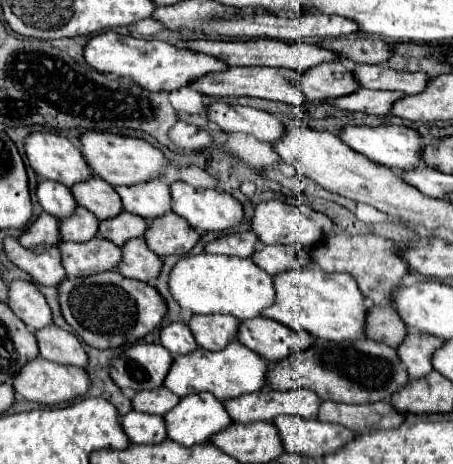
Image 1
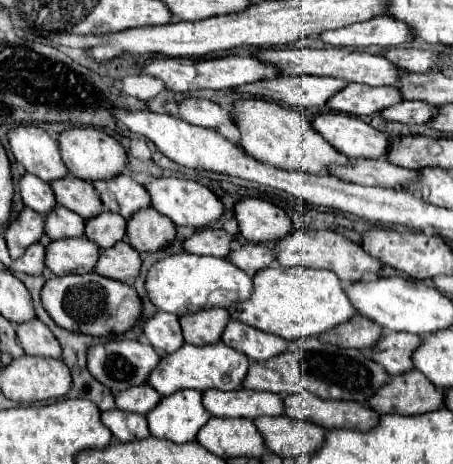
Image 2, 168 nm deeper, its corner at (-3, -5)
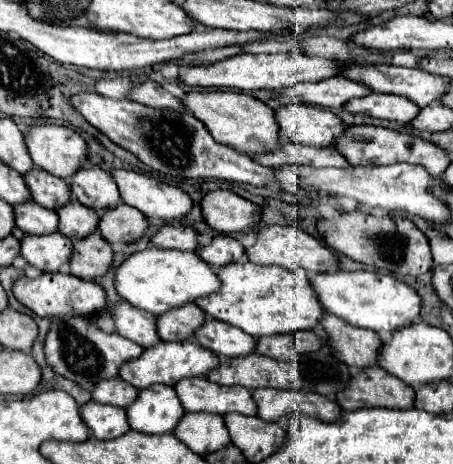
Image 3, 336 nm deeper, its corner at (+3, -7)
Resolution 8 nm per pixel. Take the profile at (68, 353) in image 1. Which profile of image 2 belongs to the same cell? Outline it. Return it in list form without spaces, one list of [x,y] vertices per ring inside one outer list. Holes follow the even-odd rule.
[[[38,318],[34,322],[20,322],[16,324],[16,338],[26,354],[30,356],[46,356],[46,358],[60,358],[62,350],[54,334],[42,324]]]

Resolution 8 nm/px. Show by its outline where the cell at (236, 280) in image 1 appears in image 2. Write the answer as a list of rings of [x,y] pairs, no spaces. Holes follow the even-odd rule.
[[[182,252],[182,254],[166,256],[160,262],[156,262],[146,274],[144,288],[148,292],[150,302],[158,310],[184,316],[184,314],[192,314],[192,312],[214,308],[214,306],[228,308],[236,302],[250,298],[252,278],[240,268],[236,268],[232,262],[228,262],[226,258],[198,256],[198,254],[194,256],[194,254]]]

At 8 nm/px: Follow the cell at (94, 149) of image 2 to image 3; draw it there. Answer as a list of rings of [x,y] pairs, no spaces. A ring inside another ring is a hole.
[[[32,126],[26,144],[34,164],[58,178],[74,176],[90,156],[84,138],[68,126]]]

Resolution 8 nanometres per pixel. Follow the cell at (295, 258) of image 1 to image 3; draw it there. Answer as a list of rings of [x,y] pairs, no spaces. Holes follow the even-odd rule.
[[[216,236],[210,246],[200,248],[198,256],[202,256],[214,268],[222,268],[222,266],[234,264],[234,262],[244,262],[246,250],[238,240],[234,240],[230,236]]]

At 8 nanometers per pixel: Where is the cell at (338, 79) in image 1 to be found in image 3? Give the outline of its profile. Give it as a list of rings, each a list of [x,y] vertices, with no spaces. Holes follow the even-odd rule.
[[[374,92],[368,96],[362,96],[362,98],[352,98],[342,108],[352,114],[366,114],[372,118],[394,120],[400,124],[408,124],[420,110],[414,102],[406,100],[404,96],[374,94]]]

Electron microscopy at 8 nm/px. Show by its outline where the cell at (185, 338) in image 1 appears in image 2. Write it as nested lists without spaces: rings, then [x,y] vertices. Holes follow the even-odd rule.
[[[156,312],[152,318],[146,318],[142,324],[142,332],[148,338],[148,342],[156,348],[158,354],[162,352],[172,354],[184,342],[178,316],[166,312]]]

